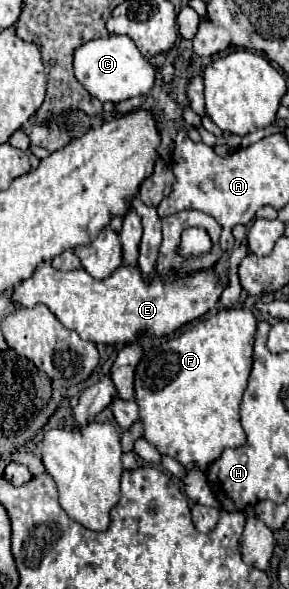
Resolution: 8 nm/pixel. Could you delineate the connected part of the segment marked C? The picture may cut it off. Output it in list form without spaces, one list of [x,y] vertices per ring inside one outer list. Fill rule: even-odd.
[[[108,35],[86,41],[74,51],[74,75],[82,83],[82,87],[98,101],[120,103],[130,97],[146,95],[154,85],[156,71],[140,55],[140,51],[128,35]]]

